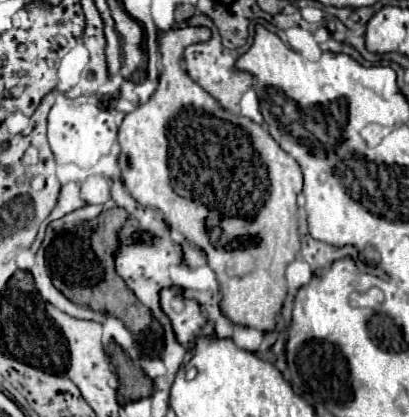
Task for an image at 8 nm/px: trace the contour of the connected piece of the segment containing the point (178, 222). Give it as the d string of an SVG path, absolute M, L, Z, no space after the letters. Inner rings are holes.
M185 27L161 33L159 49L163 55L163 71L155 95L131 111L119 127L119 167L127 191L145 207L155 207L163 213L165 221L173 231L181 233L187 241L207 253L209 267L217 273L221 285L221 313L235 325L253 327L269 333L275 329L275 317L287 297L285 269L295 261L299 253L299 231L297 231L297 203L295 197L303 189L303 173L297 161L285 153L269 131L255 121L225 111L205 89L201 89L187 71L181 69L183 51L187 45L207 41L209 29ZM211 231L219 231L219 239L213 245ZM233 241L253 241L247 245L255 257L255 269L243 279L229 277L221 263L221 243L231 245Z

